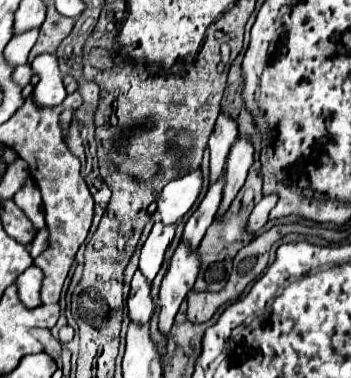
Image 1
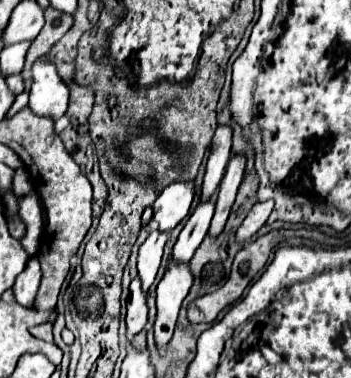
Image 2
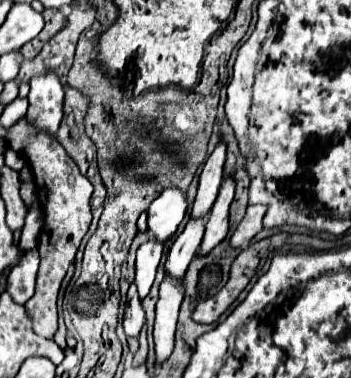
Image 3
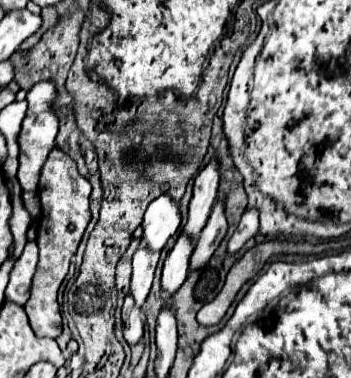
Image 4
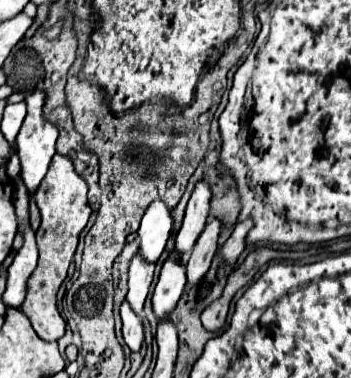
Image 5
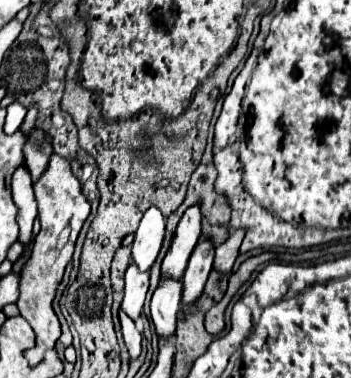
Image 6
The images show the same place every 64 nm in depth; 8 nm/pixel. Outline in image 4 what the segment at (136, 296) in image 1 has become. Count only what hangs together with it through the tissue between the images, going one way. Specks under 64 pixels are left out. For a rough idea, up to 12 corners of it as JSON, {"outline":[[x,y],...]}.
{"outline":[[132,296],[124,298],[124,338],[130,346],[144,334],[144,320]]}

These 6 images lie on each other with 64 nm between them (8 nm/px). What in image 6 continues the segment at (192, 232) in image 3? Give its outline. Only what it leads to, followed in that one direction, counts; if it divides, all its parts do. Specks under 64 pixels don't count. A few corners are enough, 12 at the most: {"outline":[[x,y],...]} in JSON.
{"outline":[[160,280],[152,296],[158,338],[172,338],[182,282]]}

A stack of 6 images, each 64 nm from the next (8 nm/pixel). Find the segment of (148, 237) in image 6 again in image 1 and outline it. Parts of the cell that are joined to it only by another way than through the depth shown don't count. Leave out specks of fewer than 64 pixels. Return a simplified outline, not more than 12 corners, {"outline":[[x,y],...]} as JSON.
{"outline":[[200,170],[166,184],[156,216],[176,224],[202,188]]}

